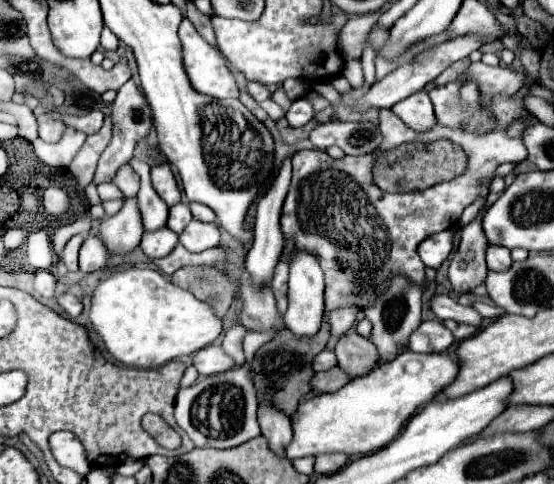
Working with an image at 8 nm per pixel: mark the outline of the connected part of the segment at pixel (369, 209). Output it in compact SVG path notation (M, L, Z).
M493 96L489 100L489 112L493 112L495 118L495 130L487 132L487 134L475 134L469 130L459 130L459 128L449 128L449 126L441 126L439 122L427 130L427 132L415 132L411 130L407 124L403 124L403 120L399 120L391 110L381 110L379 116L379 128L385 136L381 150L385 148L395 148L399 144L405 142L431 142L431 140L451 140L458 146L461 146L467 156L469 156L469 166L467 172L459 178L453 178L449 182L443 184L435 184L427 190L417 190L417 192L405 192L405 194L389 194L383 192L379 186L373 184L371 178L371 166L373 166L373 156L365 154L365 156L345 156L341 160L335 160L331 156L327 156L321 150L299 150L293 158L293 180L291 180L291 188L289 194L285 198L283 204L283 232L285 236L293 236L295 238L295 246L303 248L311 254L315 254L321 262L321 268L325 272L325 310L331 312L343 304L355 304L365 308L367 304L371 304L371 300L375 300L375 296L379 294L379 288L385 284L385 280L389 280L393 274L405 274L411 280L423 284L425 282L425 266L423 262L417 258L417 246L421 240L425 240L427 236L439 232L439 230L447 230L449 226L455 228L461 212L479 196L479 194L487 194L487 186L479 186L477 182L487 178L493 178L493 170L503 164L503 162L521 162L527 158L527 148L521 140L521 136L517 138L509 138L507 130L513 122L517 120L525 120L525 126L533 126L537 124L537 118L525 108L523 98L515 98L515 96Z

